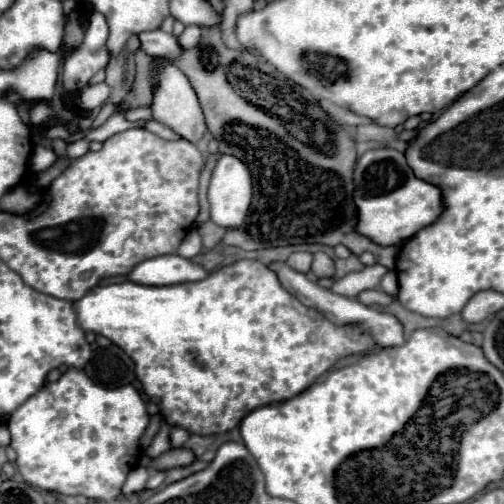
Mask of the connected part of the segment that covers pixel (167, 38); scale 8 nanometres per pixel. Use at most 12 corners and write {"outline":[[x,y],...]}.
{"outline":[[160,29],[138,33],[140,51],[174,59],[180,45]]}

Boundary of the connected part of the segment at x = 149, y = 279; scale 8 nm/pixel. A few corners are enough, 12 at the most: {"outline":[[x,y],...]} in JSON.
{"outline":[[180,255],[138,263],[126,277],[162,287],[202,281],[206,269]]}

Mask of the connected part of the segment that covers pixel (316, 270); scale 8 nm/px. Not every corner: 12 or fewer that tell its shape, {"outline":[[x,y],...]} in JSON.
{"outline":[[314,253],[312,273],[334,275],[334,261],[326,253]]}

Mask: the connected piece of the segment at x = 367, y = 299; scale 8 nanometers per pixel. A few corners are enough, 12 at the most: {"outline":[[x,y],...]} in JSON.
{"outline":[[382,289],[362,291],[356,299],[364,305],[392,303],[396,297]]}

